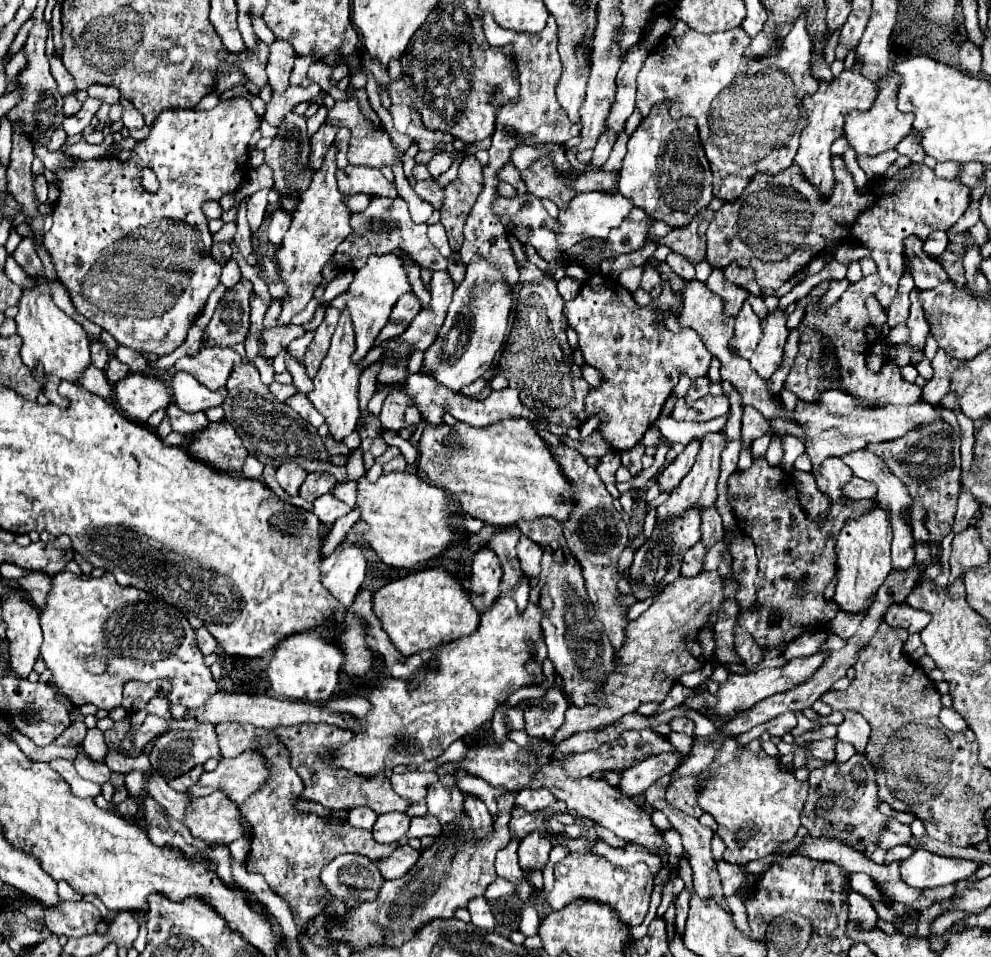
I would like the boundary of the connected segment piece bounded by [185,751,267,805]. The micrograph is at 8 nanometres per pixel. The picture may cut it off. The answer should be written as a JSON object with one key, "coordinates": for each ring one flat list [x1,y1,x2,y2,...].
{"coordinates":[[245,751,239,757,221,759,215,771,205,771,199,781,185,793,189,795,189,799,197,799,221,791,231,797,235,805,241,805,245,797,249,797,249,793,261,789,265,779,267,767,263,755,259,751]]}

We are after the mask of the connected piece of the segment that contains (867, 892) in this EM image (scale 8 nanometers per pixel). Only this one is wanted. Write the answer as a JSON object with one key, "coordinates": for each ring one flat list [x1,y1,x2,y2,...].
{"coordinates":[[851,873,849,875,849,883,851,883,851,889,861,893,863,897,869,897,873,901,881,901,883,895,875,889,875,883,871,877,865,877,863,873]]}

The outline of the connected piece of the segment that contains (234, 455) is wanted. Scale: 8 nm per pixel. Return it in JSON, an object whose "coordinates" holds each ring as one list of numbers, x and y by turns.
{"coordinates":[[211,423,205,431,193,433,195,441,187,445,189,453,211,467,227,473,239,473,247,449,243,447,239,435,229,423]]}

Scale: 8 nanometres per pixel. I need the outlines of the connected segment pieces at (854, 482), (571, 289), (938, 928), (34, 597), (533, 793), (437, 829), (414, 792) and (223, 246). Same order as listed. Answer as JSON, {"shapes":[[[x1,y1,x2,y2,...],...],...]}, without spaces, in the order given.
{"shapes":[[[853,477,849,485,845,485,845,497,849,499,875,499,875,495,877,495,877,487,863,479]],[[565,277,559,280,558,291,565,301,574,299,581,289,581,284,571,277]],[[957,913,937,917,937,919,931,923,931,935,945,935,945,933,947,933,947,929,949,929,955,921,959,921,959,919,963,919,963,917,961,917,961,915,957,915]],[[31,571,29,575,23,575,17,579,19,587,29,595,31,603,41,607,43,601,47,599,47,589,51,589,51,577,45,575,45,573,39,573,39,571]],[[521,789,517,793,517,801,515,805,533,813,533,811,541,811,547,809,549,805,553,805,557,799,553,797,553,793,549,789]],[[425,813,421,817,413,817,411,819,407,837,425,837,425,835,437,837,437,835,441,835,441,831,443,831,443,825,433,815]],[[413,771,413,773,393,773,391,775,391,787,397,795,405,797,407,801,411,803,417,803,421,799,425,799,425,793,427,793,427,787,429,783,435,783,437,781,437,773,431,771,431,773,419,773,419,771]],[[215,243,209,251,209,255,213,257,213,261,217,261,219,265,225,265,231,259,231,245,229,243]]]}

